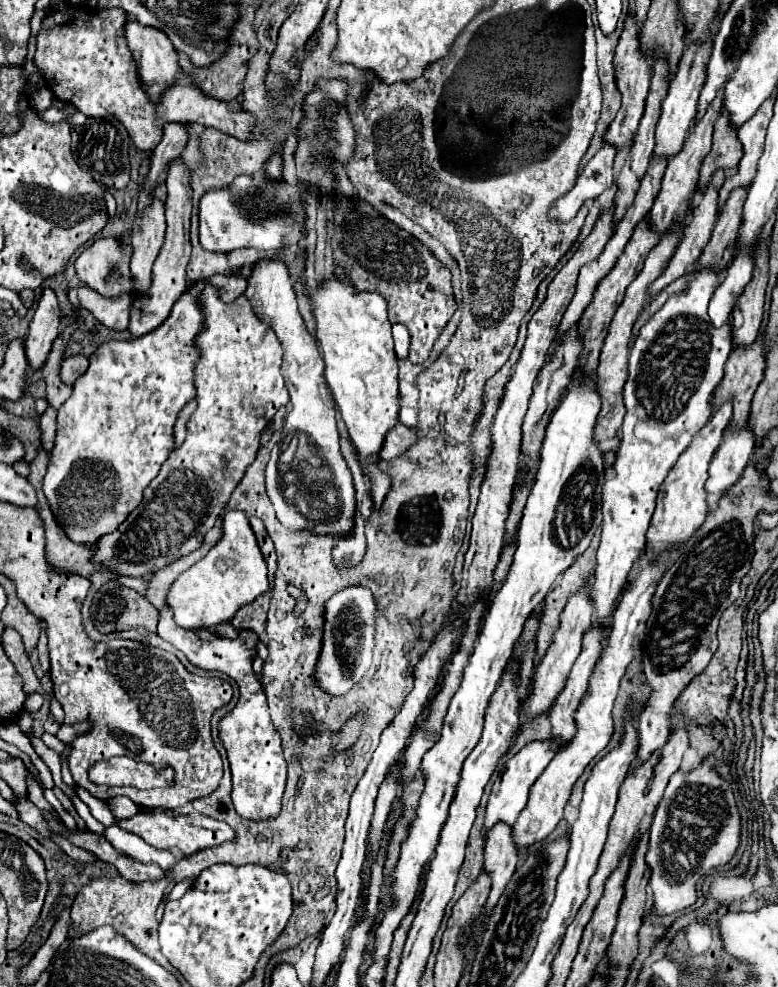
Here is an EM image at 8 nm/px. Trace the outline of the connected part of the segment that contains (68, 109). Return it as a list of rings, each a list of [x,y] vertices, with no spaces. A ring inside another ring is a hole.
[[[66,104],[64,109],[50,107],[50,109],[46,109],[46,111],[40,113],[40,119],[46,121],[46,123],[56,123],[56,121],[62,121],[62,119],[70,115],[70,113],[76,113],[76,111],[78,111],[78,109],[70,104]]]

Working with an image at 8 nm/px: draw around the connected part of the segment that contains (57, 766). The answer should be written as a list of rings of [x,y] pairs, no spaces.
[[[30,739],[30,741],[32,741],[32,745],[34,745],[34,749],[36,749],[36,753],[42,757],[42,761],[44,761],[44,763],[48,765],[48,769],[52,771],[54,783],[56,783],[68,797],[78,797],[76,791],[62,781],[62,773],[60,773],[60,771],[62,771],[62,761],[60,761],[60,757],[58,757],[50,747],[46,747],[46,745],[42,743],[42,739]]]

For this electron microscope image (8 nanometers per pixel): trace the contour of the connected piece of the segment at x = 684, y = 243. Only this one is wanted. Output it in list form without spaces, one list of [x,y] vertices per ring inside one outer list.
[[[716,171],[714,177],[712,177],[712,181],[710,181],[710,185],[708,185],[708,189],[704,191],[702,199],[700,199],[698,205],[694,205],[694,209],[690,211],[690,219],[688,219],[688,223],[686,223],[686,227],[684,227],[684,237],[680,239],[680,243],[678,243],[678,247],[676,247],[676,251],[674,251],[674,255],[672,255],[668,267],[664,269],[664,273],[662,273],[656,281],[650,283],[650,289],[648,289],[650,297],[656,297],[668,283],[672,283],[674,279],[682,277],[682,275],[690,269],[690,265],[698,261],[700,253],[704,251],[706,243],[710,241],[712,229],[714,229],[714,223],[716,223],[716,213],[718,213],[718,191],[720,191],[722,183],[724,183],[724,171]]]

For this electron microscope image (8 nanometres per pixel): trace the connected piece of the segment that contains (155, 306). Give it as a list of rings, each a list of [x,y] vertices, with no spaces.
[[[180,159],[170,163],[168,169],[168,179],[166,179],[166,187],[168,187],[168,199],[166,199],[166,241],[160,249],[160,255],[154,263],[154,277],[152,277],[152,287],[150,293],[146,293],[144,297],[136,299],[136,311],[130,315],[130,325],[128,329],[132,331],[134,337],[146,335],[150,331],[154,331],[158,325],[162,325],[162,321],[168,317],[172,305],[178,301],[178,297],[186,291],[188,283],[186,283],[186,267],[190,261],[190,251],[192,251],[192,243],[190,243],[190,215],[192,215],[192,189],[190,189],[190,175],[186,171],[186,167],[182,165]]]

